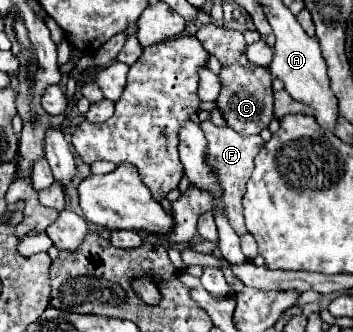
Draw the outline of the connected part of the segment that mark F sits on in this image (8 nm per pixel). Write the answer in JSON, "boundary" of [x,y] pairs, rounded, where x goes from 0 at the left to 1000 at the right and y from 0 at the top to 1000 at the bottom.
{"boundary":[[[572,364],[567,389],[578,395],[578,413],[589,425],[584,431],[584,485],[601,503],[601,515],[618,527],[618,551],[629,563],[629,611],[635,611],[635,636],[640,636],[635,648],[652,666],[657,690],[674,708],[691,708],[697,678],[691,678],[691,654],[686,654],[686,587],[697,569],[697,545],[720,509],[720,473],[737,461],[748,419],[737,407],[691,413],[652,383],[612,383],[595,364]]]}

